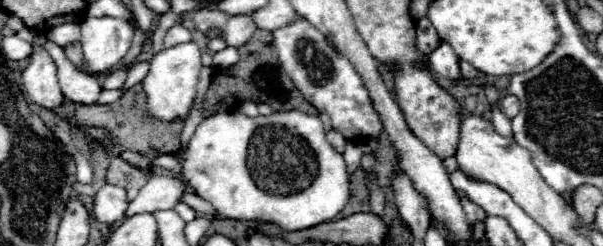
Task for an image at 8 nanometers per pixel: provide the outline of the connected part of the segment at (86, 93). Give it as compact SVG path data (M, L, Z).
M47 42L45 48L47 48L47 52L53 56L53 60L57 64L59 86L61 86L65 98L69 98L71 102L77 102L77 104L95 104L99 100L99 94L101 94L99 80L95 76L87 76L87 74L79 72L69 62L63 48L57 46L55 42Z

